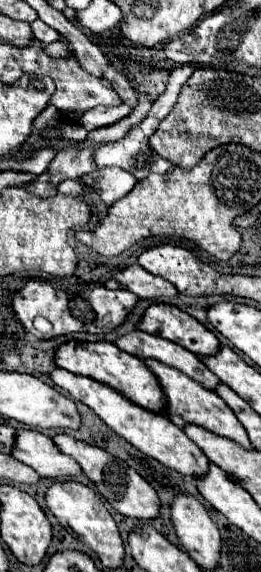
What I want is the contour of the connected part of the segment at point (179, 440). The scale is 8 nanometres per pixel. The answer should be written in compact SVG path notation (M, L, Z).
M55 367L49 373L51 381L55 385L59 385L61 389L65 389L67 393L71 393L71 397L75 401L81 401L83 405L91 407L117 435L121 435L123 439L127 439L131 445L135 445L139 451L143 451L145 455L161 461L165 467L171 467L183 475L191 475L197 477L201 473L207 471L209 459L201 453L201 449L183 433L181 427L173 425L165 415L161 413L153 413L149 409L143 409L139 405L135 405L133 401L129 401L127 397L123 397L119 391L115 391L113 387L105 387L103 383L91 379L91 377L83 377L83 375L73 375L65 369Z

